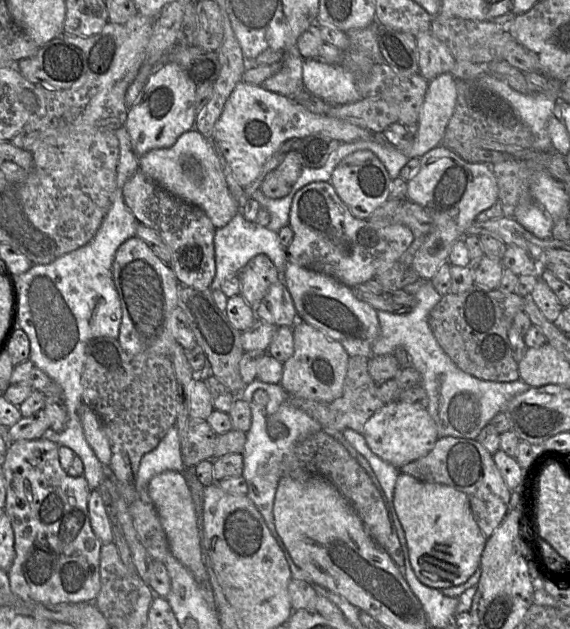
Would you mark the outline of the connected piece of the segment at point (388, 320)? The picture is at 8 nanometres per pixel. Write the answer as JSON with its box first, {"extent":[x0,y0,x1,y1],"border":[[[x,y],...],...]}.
{"extent":[371,278,531,440],"border":[[[421,278],[406,285],[403,290],[415,296],[416,305],[408,314],[377,312],[380,334],[371,346],[372,353],[375,356],[394,355],[396,349],[403,348],[410,359],[411,367],[421,375],[420,385],[428,397],[426,410],[436,424],[439,438],[476,440],[481,430],[496,414],[504,410],[513,397],[526,392],[531,387],[521,380],[485,381],[459,369],[439,345],[429,325],[430,313],[443,295],[434,288],[431,280]]]}

